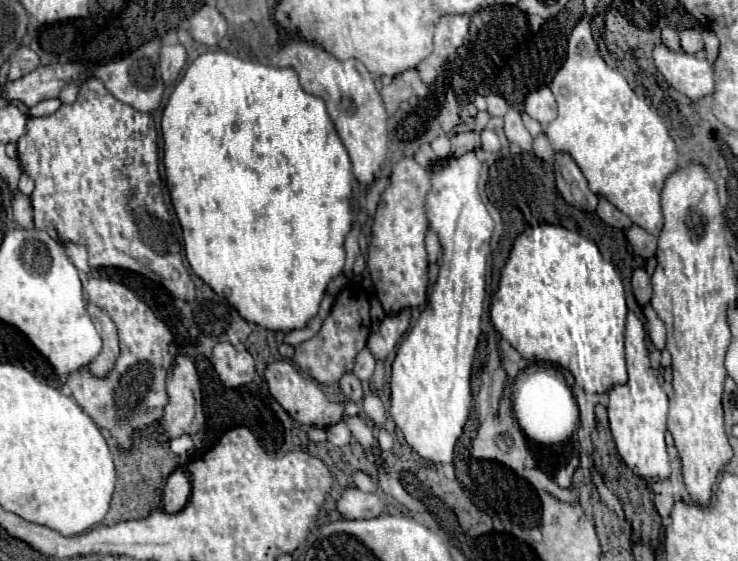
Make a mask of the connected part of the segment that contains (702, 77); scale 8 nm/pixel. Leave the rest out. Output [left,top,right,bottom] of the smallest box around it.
[652,44,714,100]

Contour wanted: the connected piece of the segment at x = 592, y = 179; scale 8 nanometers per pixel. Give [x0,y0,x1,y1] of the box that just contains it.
[546,18,678,236]

